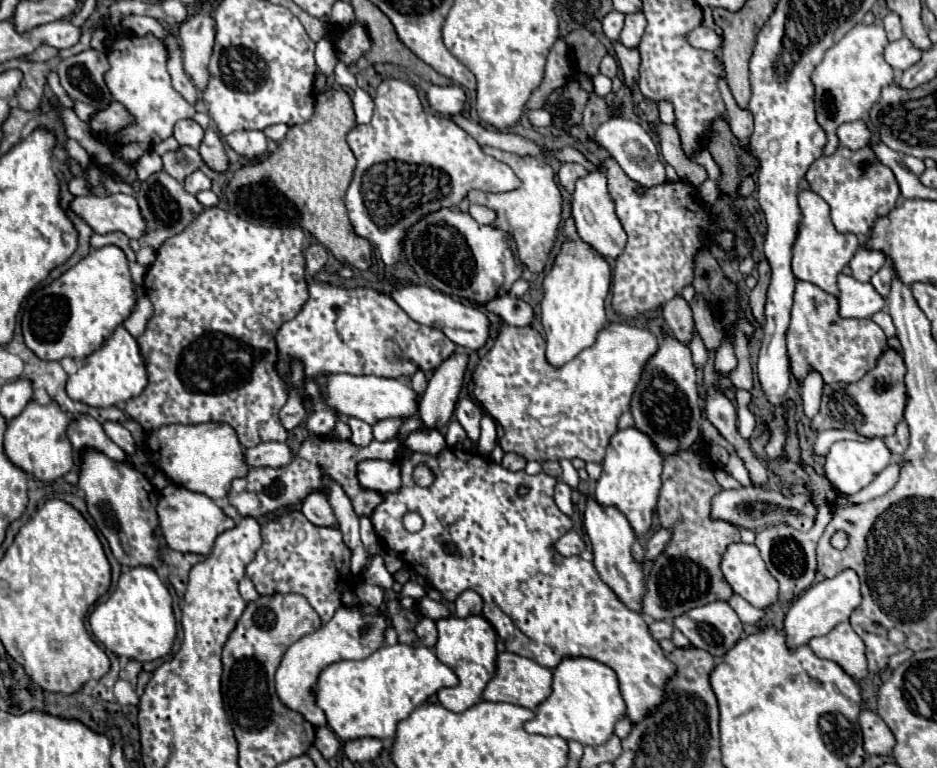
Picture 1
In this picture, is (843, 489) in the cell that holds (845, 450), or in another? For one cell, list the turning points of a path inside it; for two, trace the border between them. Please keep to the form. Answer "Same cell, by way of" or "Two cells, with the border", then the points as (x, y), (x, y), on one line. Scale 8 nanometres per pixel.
Same cell, by way of (846, 470)

